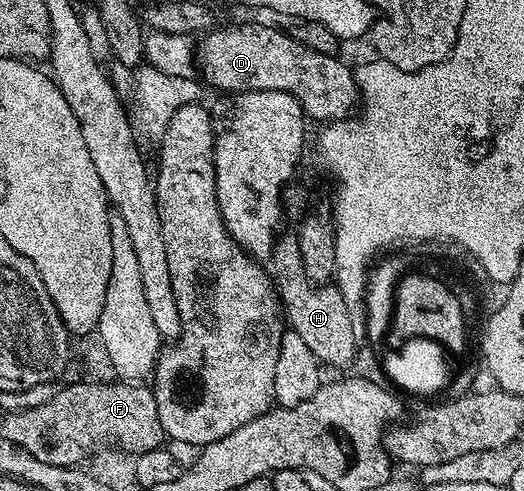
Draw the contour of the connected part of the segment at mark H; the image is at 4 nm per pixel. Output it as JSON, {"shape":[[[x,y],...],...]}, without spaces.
{"shape":[[[297,236],[277,238],[272,254],[273,261],[272,281],[289,328],[300,335],[304,343],[308,343],[308,348],[316,354],[323,366],[349,366],[355,360],[357,339],[356,335],[352,335],[352,319],[348,319],[348,307],[344,305],[338,286],[333,283],[314,284],[306,278]]]}

